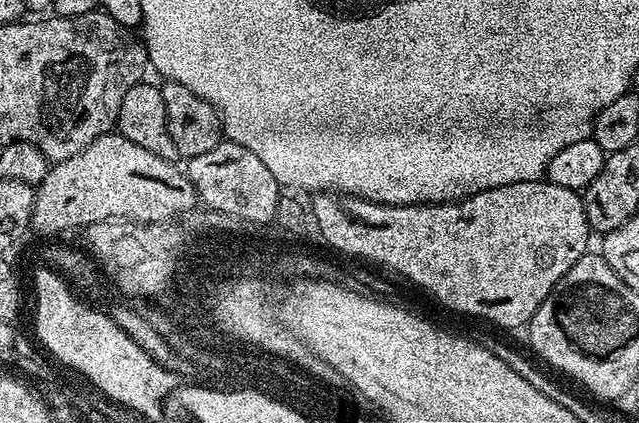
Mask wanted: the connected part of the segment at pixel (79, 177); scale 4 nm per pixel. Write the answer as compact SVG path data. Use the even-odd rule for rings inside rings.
M118 133L97 137L88 147L73 153L73 157L58 160L48 170L47 176L42 183L38 184L35 193L31 225L36 225L41 231L58 232L63 231L63 227L75 227L75 223L91 223L91 219L103 219L103 215L126 215L137 220L141 213L147 213L143 217L157 217L157 219L167 219L167 215L175 215L175 211L183 215L183 209L186 214L187 207L191 207L193 195L141 177L141 165L155 165L155 161L157 161L157 153L149 153L149 149L141 149L141 145L129 141L129 137Z

